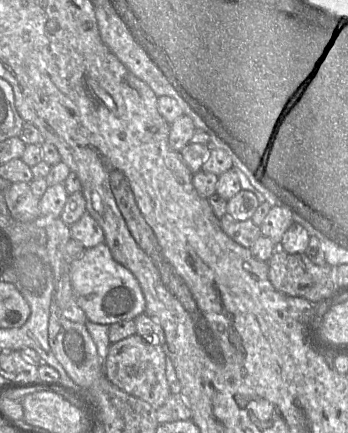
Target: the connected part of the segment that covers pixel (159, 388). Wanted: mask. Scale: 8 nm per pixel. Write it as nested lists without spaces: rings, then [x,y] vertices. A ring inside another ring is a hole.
[[[138,334],[110,344],[105,361],[105,375],[113,385],[149,403],[155,410],[171,395],[165,374],[163,346],[148,344]]]

